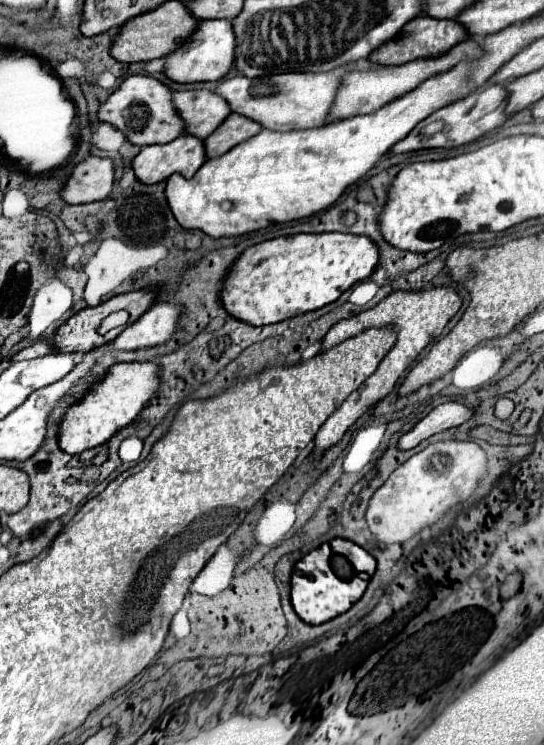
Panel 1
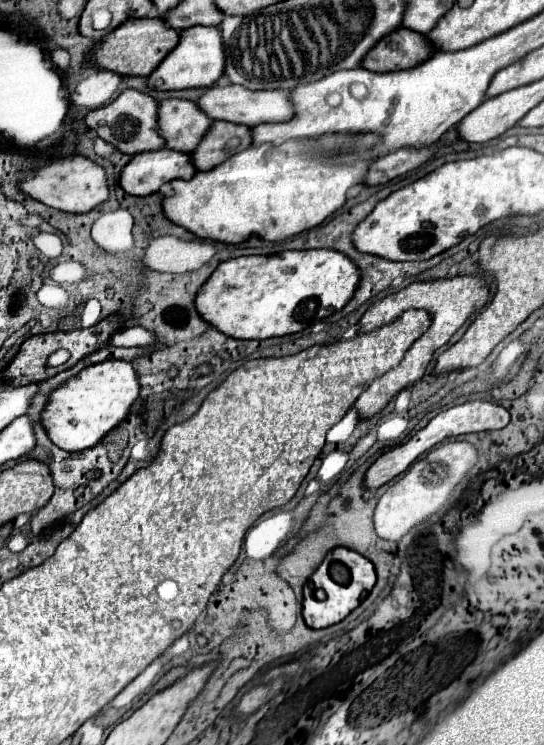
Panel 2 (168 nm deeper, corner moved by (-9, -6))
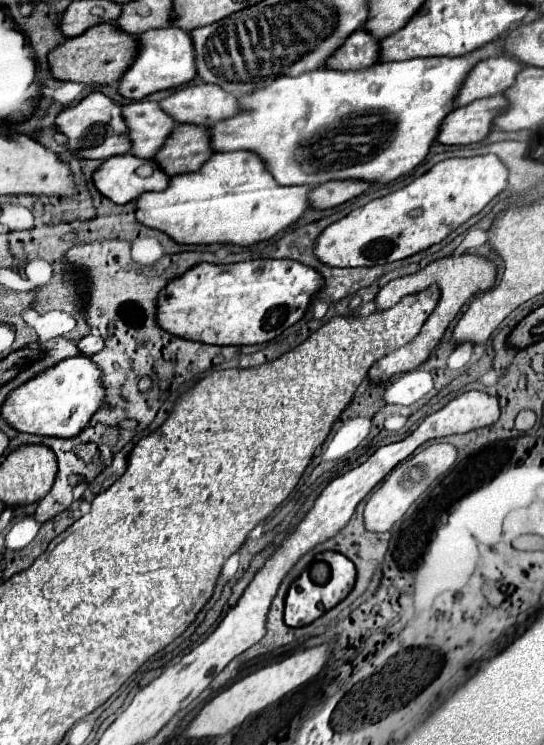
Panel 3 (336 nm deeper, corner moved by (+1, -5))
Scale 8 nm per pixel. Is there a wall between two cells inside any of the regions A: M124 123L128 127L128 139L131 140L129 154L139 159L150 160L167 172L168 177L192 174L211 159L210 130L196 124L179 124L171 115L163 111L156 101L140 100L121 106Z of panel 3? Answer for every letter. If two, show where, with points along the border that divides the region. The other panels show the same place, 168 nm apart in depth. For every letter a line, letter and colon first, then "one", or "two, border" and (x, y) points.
A: two, border (178, 123), (163, 141), (152, 157), (152, 160)

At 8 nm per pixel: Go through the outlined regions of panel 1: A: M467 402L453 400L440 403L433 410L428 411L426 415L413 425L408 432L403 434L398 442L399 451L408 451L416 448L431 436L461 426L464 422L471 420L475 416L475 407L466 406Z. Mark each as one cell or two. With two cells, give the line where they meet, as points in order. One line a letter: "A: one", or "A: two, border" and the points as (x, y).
A: one

